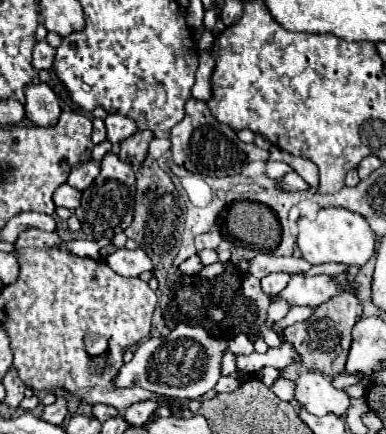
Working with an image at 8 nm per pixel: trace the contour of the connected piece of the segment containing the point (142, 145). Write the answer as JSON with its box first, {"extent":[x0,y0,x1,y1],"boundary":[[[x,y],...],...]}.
{"extent":[119,130,153,164],"boundary":[[[139,130],[119,146],[119,158],[127,164],[141,164],[147,158],[149,142],[153,140],[153,134],[149,130]]]}

